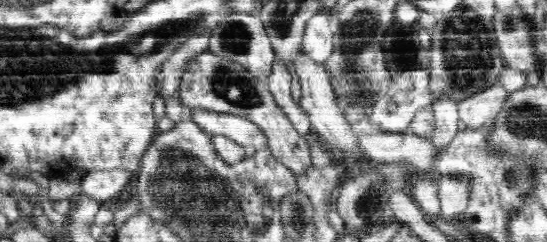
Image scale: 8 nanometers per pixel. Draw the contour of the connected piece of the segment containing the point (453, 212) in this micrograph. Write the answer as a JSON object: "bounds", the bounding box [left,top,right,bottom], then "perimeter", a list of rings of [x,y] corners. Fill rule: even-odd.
{"bounds":[437,175,470,220],"perimeter":[[[440,175],[437,178],[437,191],[444,219],[449,220],[465,212],[470,198],[468,179]]]}

